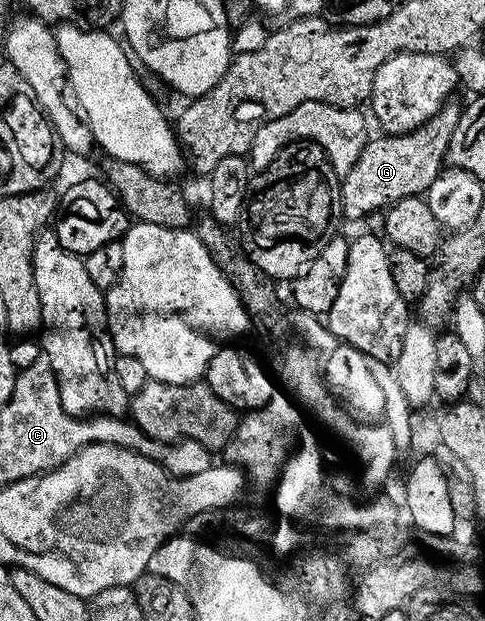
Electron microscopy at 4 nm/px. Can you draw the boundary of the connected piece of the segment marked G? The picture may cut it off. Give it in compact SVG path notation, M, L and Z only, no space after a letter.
M448 102L431 120L427 120L419 128L407 132L404 136L380 135L380 140L368 139L353 170L342 177L341 187L337 193L337 204L341 216L347 220L362 221L371 212L392 208L403 198L423 196L433 186L445 168L447 147L453 138L453 130L457 130L460 109Z

